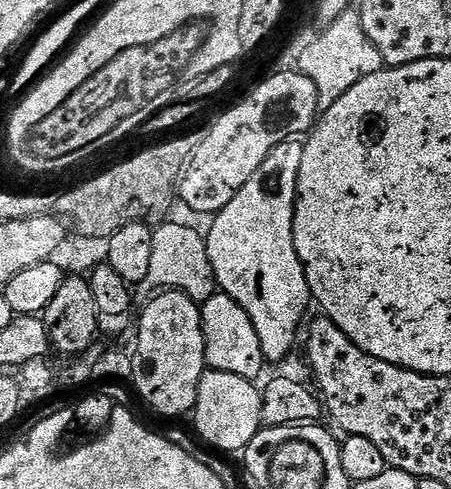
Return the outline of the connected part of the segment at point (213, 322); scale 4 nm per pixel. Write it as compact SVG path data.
M216 293L208 301L200 304L202 317L202 333L204 334L204 362L213 371L234 373L234 377L259 380L259 375L266 368L266 360L262 353L262 345L258 341L258 333L254 333L254 325L234 301L234 297L223 293Z

